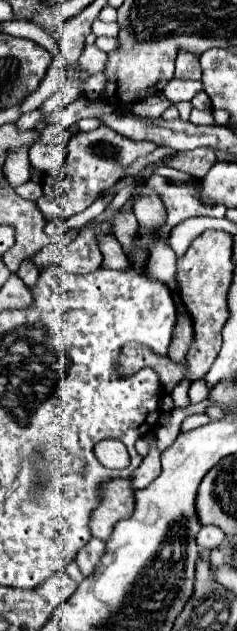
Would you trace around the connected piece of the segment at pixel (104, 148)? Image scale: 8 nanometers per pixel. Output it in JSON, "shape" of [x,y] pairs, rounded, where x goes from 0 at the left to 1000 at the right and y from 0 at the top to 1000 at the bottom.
{"shape":[[[405,203],[388,209],[338,209],[287,225],[287,250],[262,266],[262,282],[228,292],[236,311],[160,314],[160,330],[203,349],[278,349],[321,336],[363,333],[414,311],[405,304],[464,298],[515,279],[515,269],[549,263],[582,247],[616,247],[658,238],[658,228],[574,228],[565,222],[523,222],[523,216],[489,216],[464,203]]]}

